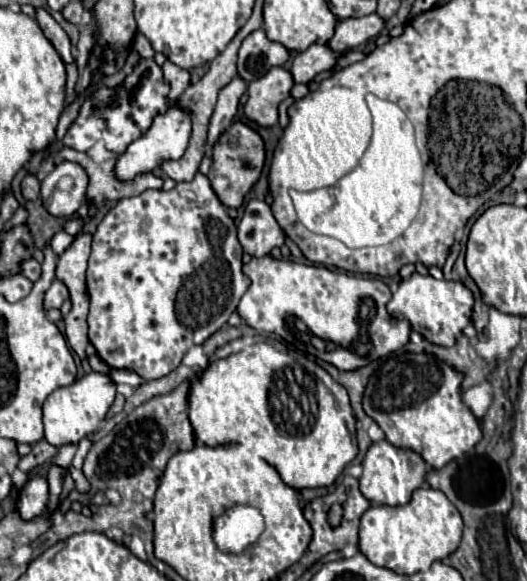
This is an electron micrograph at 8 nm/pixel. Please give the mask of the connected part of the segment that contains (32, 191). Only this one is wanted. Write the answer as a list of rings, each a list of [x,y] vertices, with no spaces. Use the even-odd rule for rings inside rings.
[[[27,175],[23,181],[21,181],[21,193],[25,199],[29,201],[35,201],[39,197],[39,189],[41,189],[41,183],[35,175]]]

